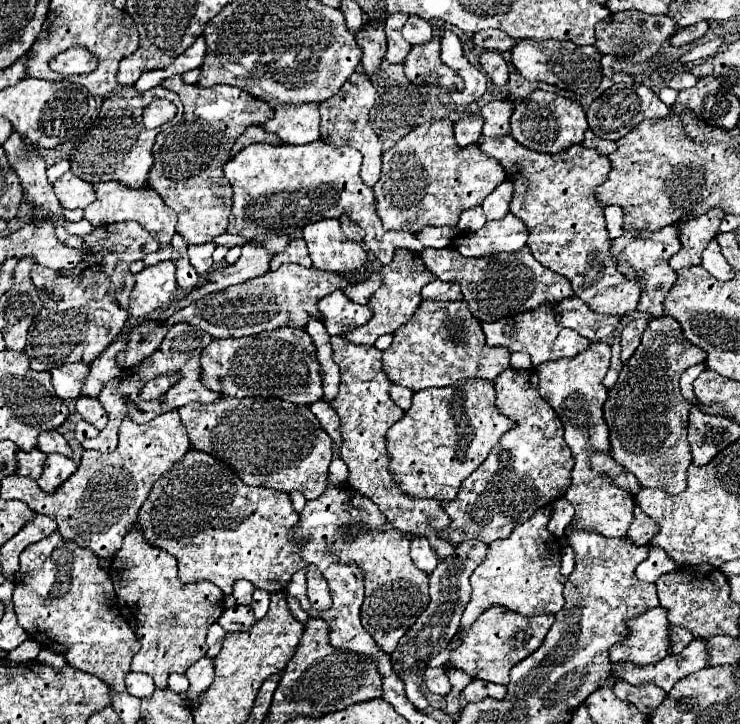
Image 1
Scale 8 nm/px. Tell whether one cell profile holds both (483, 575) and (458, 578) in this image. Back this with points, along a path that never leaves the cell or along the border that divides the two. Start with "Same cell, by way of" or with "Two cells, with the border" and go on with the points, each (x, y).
Two cells, with the border (461, 629), (461, 617), (471, 596), (469, 579), (472, 572), (486, 558), (489, 545)

